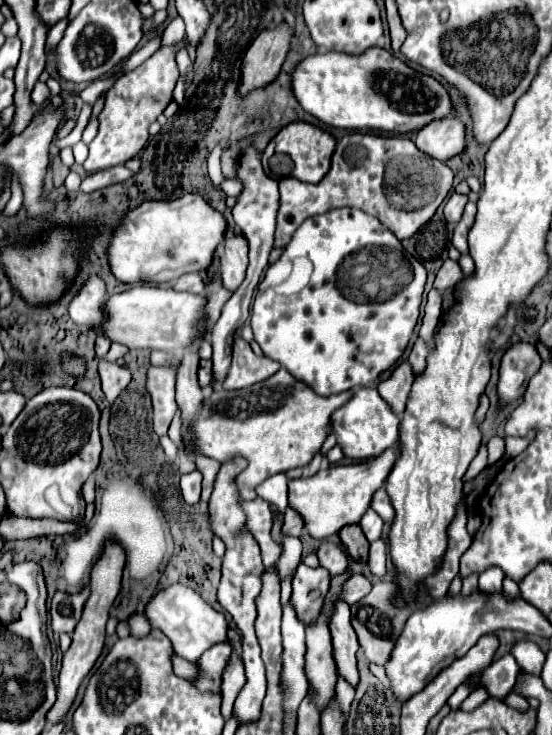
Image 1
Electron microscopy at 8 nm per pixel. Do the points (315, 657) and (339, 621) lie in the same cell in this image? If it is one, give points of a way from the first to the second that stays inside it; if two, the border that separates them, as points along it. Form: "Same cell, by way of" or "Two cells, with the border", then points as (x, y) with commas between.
Two cells, with the border (331, 600), (328, 628), (331, 634), (331, 641), (333, 646), (333, 659), (337, 666), (337, 673)

